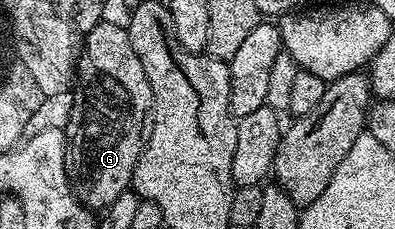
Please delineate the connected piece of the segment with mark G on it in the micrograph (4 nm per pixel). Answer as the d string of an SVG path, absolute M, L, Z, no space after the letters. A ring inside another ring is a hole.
M103 19L84 35L84 52L78 58L74 106L66 135L66 175L81 205L104 211L131 188L134 168L150 138L154 111L152 87L125 28Z

